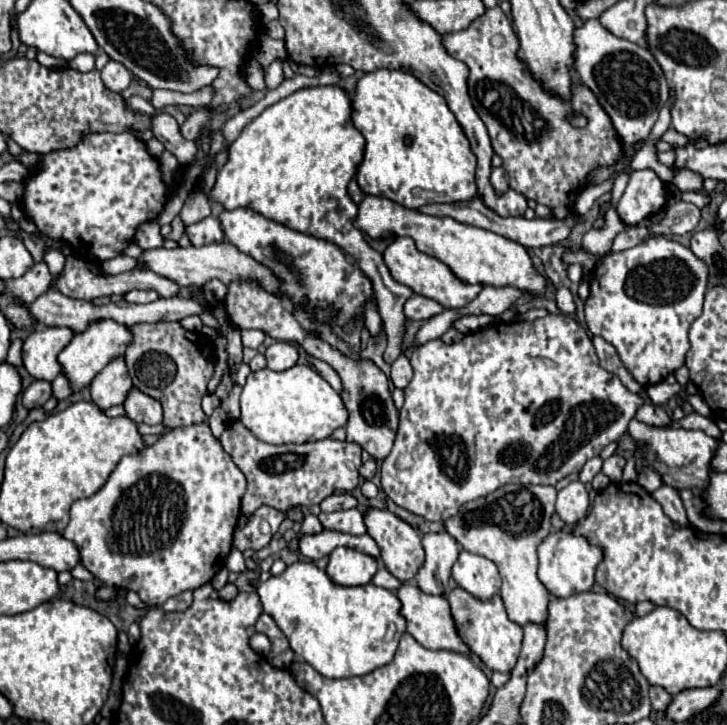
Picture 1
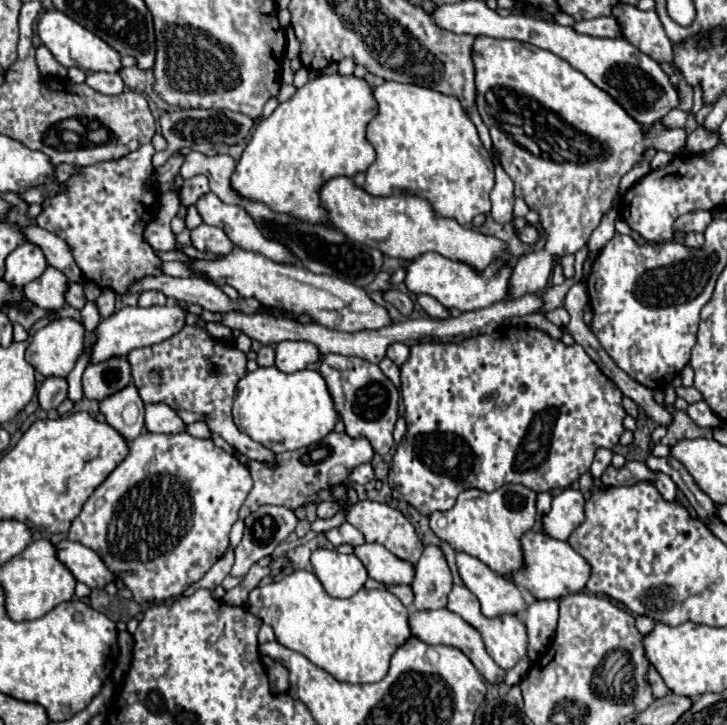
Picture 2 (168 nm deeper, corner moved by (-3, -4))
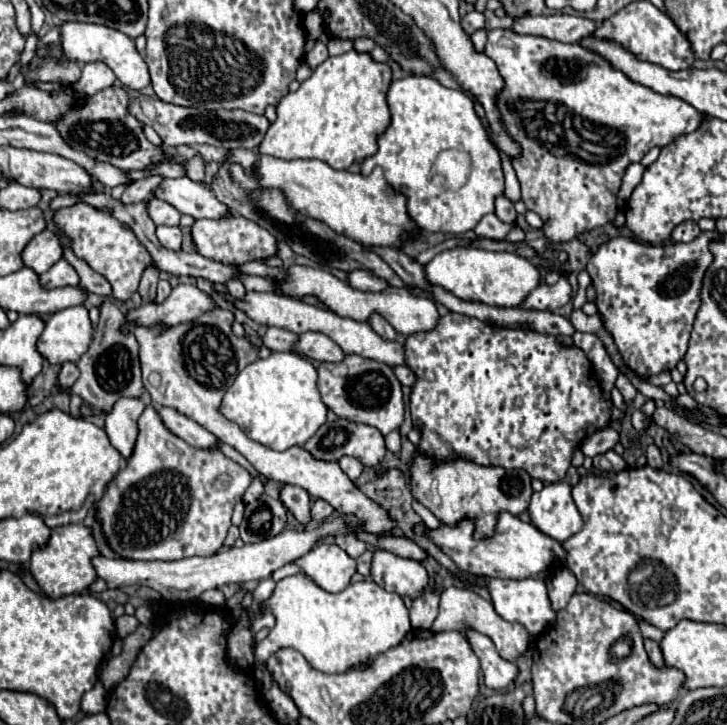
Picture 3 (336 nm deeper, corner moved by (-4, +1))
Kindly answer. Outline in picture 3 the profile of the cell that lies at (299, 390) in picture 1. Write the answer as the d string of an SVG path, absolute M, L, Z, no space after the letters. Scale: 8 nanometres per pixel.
M287 351L271 353L247 365L223 397L221 413L235 421L251 439L275 449L285 451L303 445L327 419L327 405L321 401L317 387L317 371L309 359Z

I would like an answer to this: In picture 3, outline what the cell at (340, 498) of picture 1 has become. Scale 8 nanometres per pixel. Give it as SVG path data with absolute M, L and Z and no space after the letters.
M317 499L317 501L313 503L313 507L311 507L311 515L313 515L315 521L327 519L329 515L333 515L333 511L335 511L335 509L333 509L327 501L323 501L323 499Z

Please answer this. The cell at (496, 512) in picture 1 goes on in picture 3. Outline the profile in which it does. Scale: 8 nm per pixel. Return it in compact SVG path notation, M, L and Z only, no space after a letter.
M415 453L411 465L411 491L413 497L425 505L443 525L457 527L463 519L475 523L475 539L489 539L495 535L495 523L503 511L519 515L527 509L531 499L531 477L521 469L481 467L473 461L455 459L449 463L433 463Z

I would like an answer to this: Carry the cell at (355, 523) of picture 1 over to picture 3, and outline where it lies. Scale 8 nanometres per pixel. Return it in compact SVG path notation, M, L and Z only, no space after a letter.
M349 531L347 535L335 535L335 543L337 543L343 551L347 551L353 559L357 559L357 557L367 549L367 545L355 535L355 531Z

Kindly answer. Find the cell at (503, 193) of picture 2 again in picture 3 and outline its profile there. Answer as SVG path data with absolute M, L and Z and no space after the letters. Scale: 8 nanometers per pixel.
M499 195L499 199L495 199L495 215L505 221L505 223L513 223L515 221L515 207L513 201L507 199L505 195Z

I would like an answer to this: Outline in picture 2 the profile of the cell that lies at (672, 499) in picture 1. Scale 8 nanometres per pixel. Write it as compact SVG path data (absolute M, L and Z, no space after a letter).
M656 472L656 480L654 480L654 484L656 484L658 492L662 492L664 500L674 500L674 498L676 498L678 488L676 488L676 484L672 482L670 476L666 476L666 474L662 474L662 472Z

